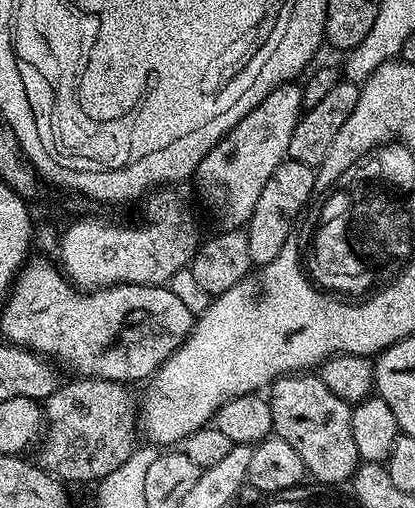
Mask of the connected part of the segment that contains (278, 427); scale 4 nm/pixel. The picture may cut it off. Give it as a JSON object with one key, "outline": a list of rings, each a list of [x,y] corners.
{"outline":[[[318,375],[279,377],[269,390],[268,400],[272,407],[274,433],[284,439],[284,443],[296,447],[296,455],[300,455],[311,478],[314,476],[326,485],[338,485],[353,478],[360,458],[356,442],[352,440],[351,402],[332,395]]]}

